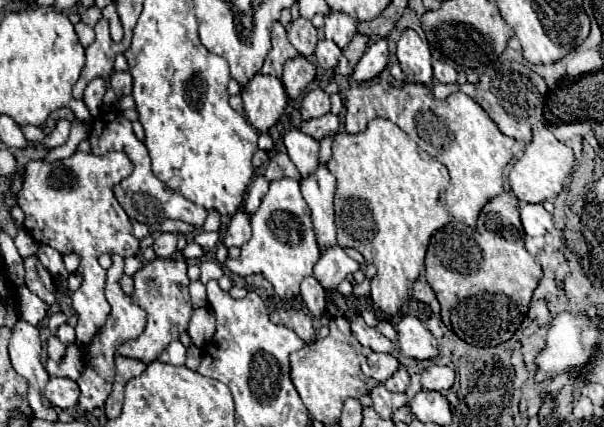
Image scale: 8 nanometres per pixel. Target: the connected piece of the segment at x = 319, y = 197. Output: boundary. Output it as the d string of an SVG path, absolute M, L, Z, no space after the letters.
M325 164L317 168L315 174L301 180L301 192L305 202L311 208L311 218L317 234L319 246L335 246L335 212L333 212L333 194L335 194L335 176Z

